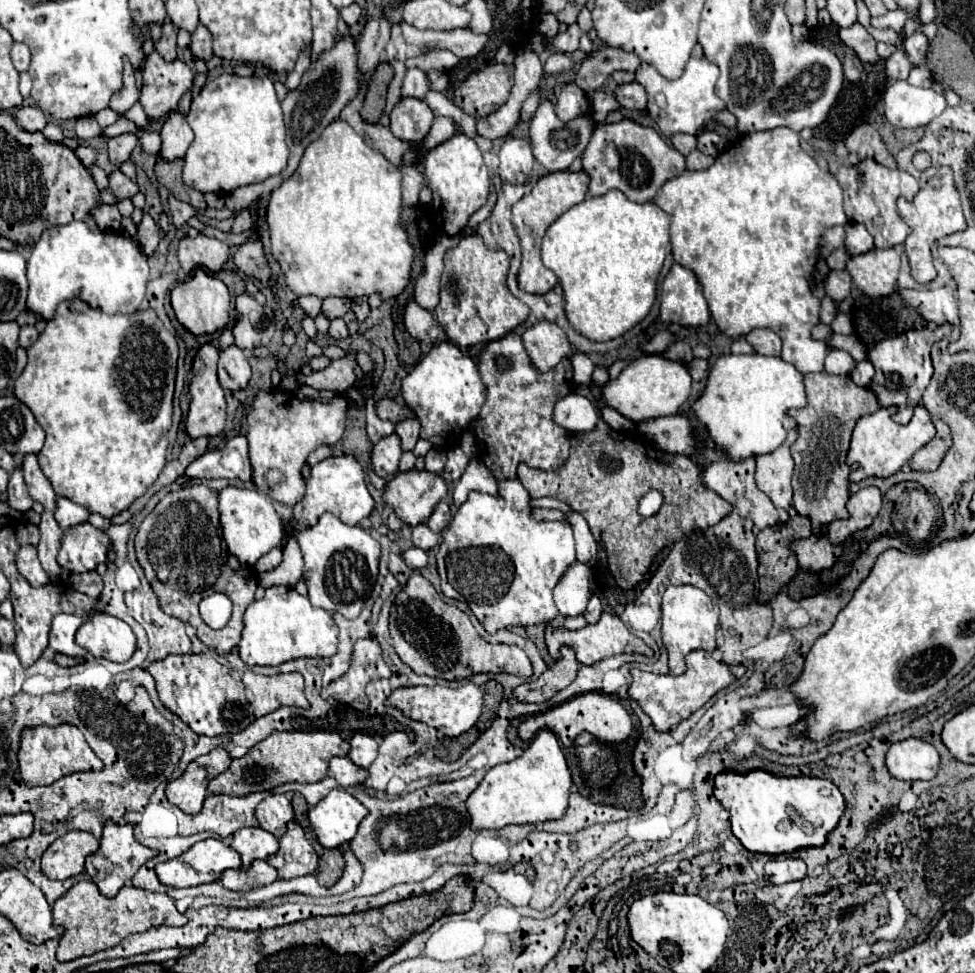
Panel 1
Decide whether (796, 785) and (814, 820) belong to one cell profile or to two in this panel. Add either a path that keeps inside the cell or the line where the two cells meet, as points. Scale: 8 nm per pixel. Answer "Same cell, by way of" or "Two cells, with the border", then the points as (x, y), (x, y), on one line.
Same cell, by way of (800, 804)

